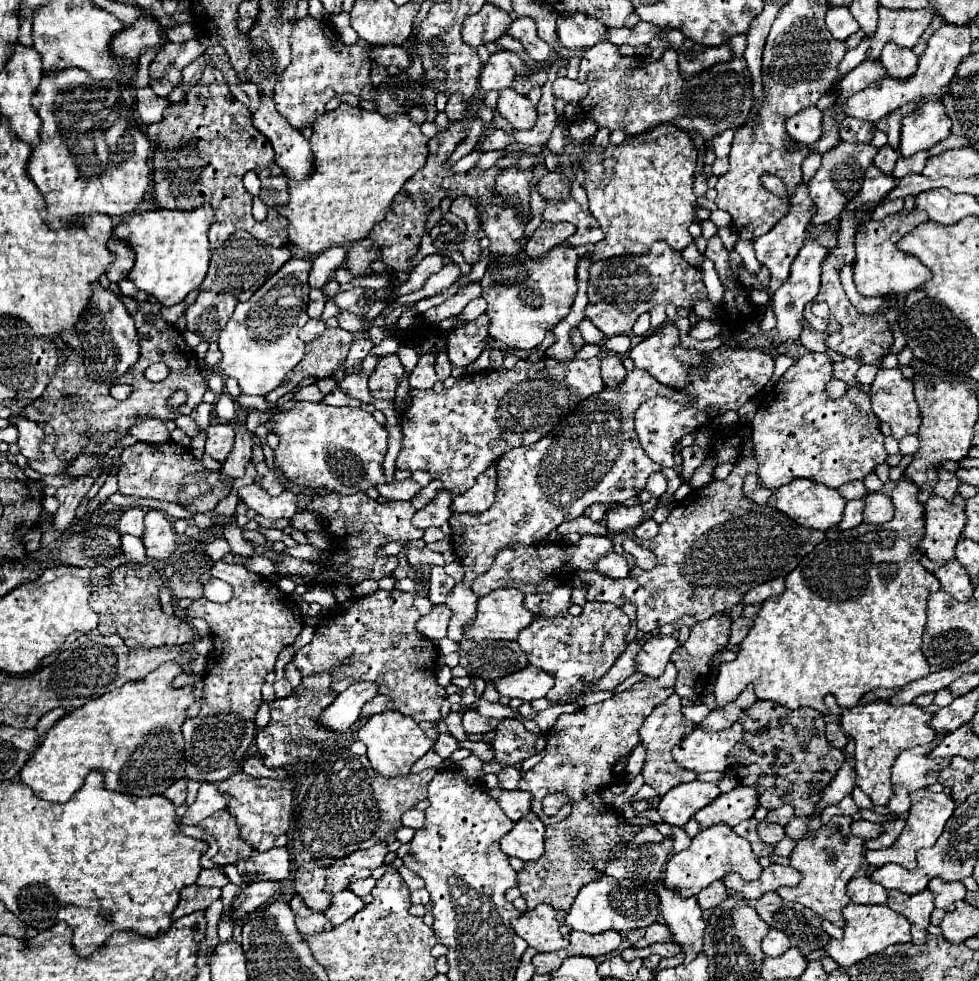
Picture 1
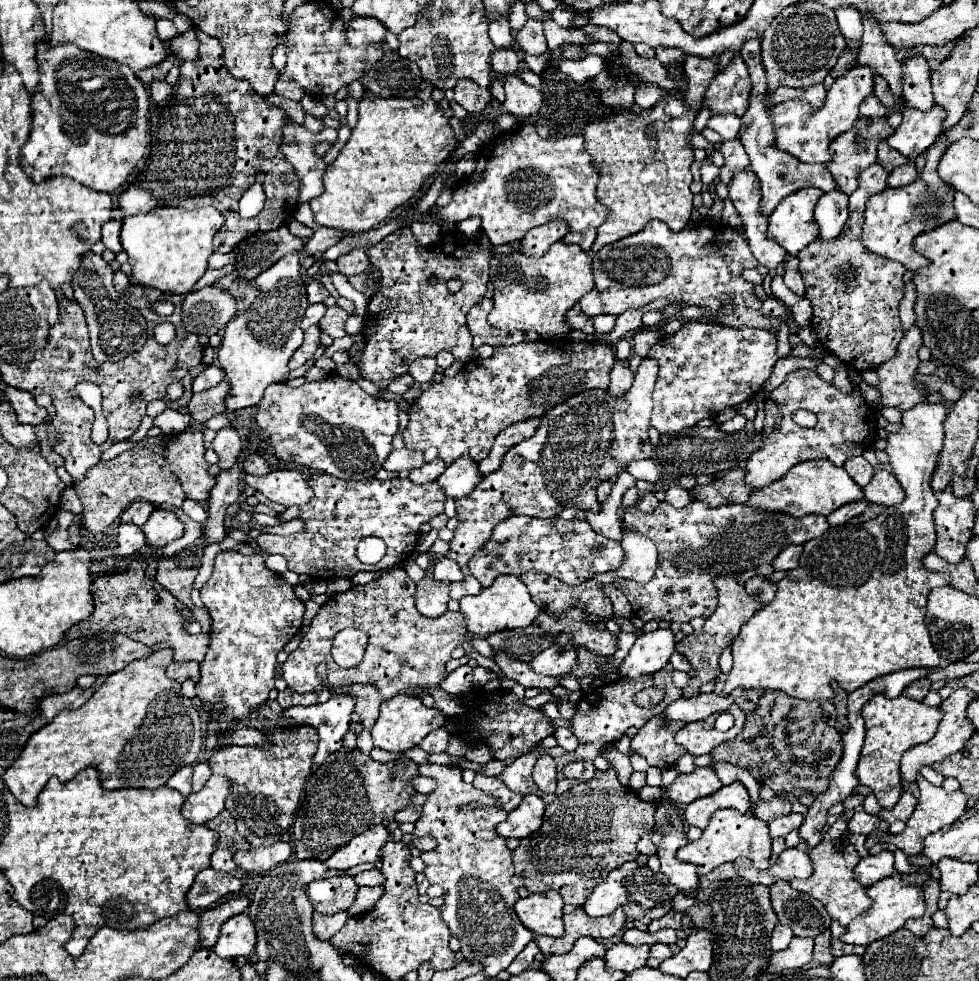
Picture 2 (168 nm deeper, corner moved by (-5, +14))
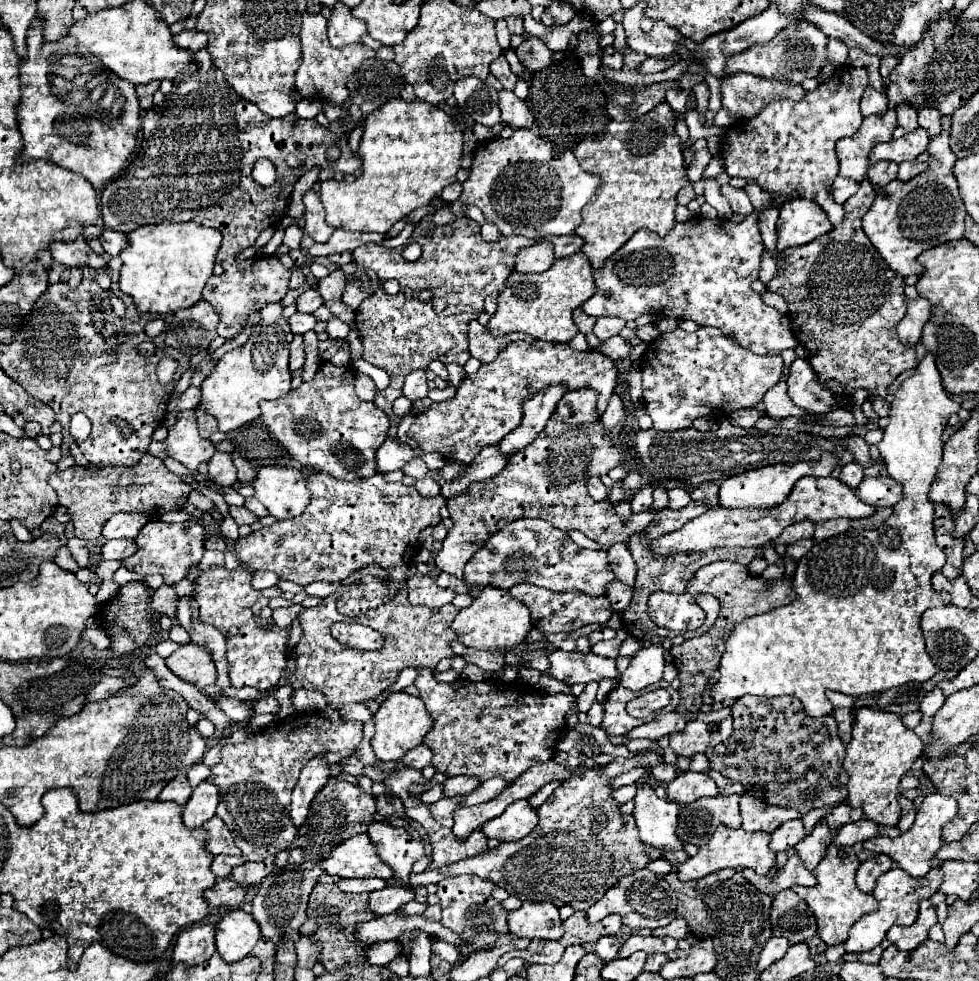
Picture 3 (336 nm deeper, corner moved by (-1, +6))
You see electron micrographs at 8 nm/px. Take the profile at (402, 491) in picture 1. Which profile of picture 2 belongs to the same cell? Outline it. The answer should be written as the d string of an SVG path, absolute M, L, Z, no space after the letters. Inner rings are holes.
M409 448L393 450L391 456L383 462L385 470L401 472L401 470L415 470L423 466L423 452L411 452Z

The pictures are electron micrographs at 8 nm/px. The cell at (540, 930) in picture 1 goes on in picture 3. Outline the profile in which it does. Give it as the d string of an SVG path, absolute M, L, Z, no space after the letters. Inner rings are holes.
M523 902L519 910L509 912L509 932L523 938L559 940L563 936L559 908L551 902Z

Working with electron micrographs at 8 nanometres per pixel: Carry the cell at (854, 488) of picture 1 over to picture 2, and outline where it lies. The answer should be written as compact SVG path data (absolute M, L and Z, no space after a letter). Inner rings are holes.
M857 456L857 458L851 458L847 460L847 464L843 466L847 470L847 474L851 474L851 478L859 484L859 486L865 486L871 476L873 476L873 466L863 458L863 456Z

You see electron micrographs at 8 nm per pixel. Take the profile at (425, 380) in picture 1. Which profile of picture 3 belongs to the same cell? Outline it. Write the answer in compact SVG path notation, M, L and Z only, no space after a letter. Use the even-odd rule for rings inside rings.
M413 370L407 374L405 384L403 384L403 396L409 400L419 400L427 396L427 378L425 370Z

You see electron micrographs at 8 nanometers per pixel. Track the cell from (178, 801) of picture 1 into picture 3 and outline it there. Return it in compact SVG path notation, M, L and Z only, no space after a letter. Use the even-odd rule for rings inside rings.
M185 774L175 776L175 780L171 780L171 784L167 784L167 788L161 790L161 794L157 796L157 800L163 802L177 802L179 806L183 806L191 796L191 786Z

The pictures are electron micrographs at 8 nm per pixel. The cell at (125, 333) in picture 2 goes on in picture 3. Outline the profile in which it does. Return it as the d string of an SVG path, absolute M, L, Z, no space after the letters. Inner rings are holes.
M83 236L75 238L75 240L69 240L69 242L61 242L61 240L55 240L51 242L51 254L57 262L61 262L63 266L67 268L73 268L73 266L81 266L83 262L87 262L87 254L89 254L89 244Z

